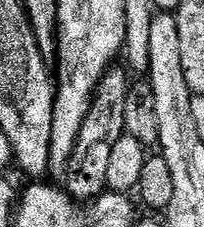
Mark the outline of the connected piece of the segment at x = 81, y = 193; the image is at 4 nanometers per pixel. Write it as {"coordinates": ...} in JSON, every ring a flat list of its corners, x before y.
{"coordinates":[[113,65,102,76,92,97,90,112,86,112,86,120,82,120,82,132,78,132,74,152,70,152,68,167,62,176,63,189,81,204,91,202,93,198,108,190,106,172,110,169,112,149,126,132,124,125,126,124,126,96,129,85,129,71,123,65]]}

